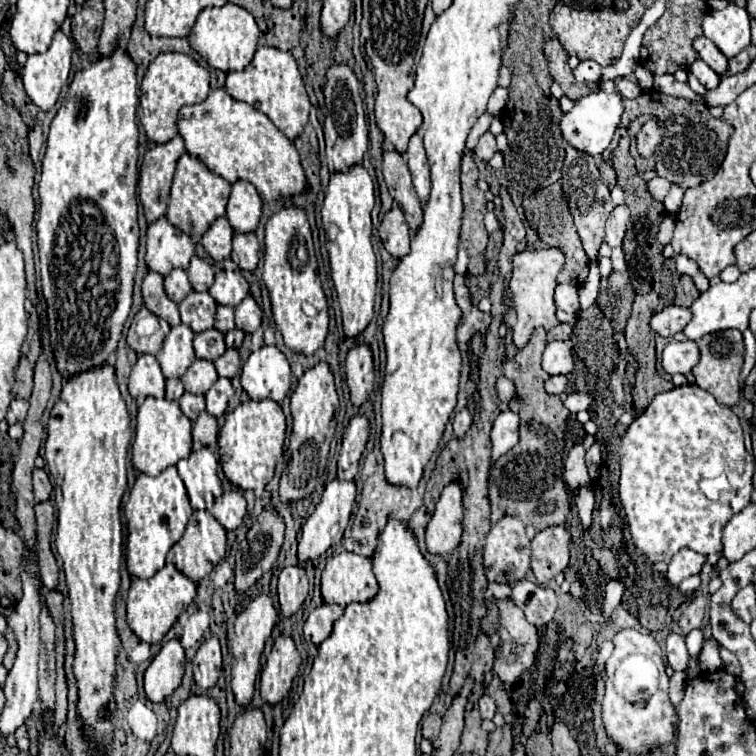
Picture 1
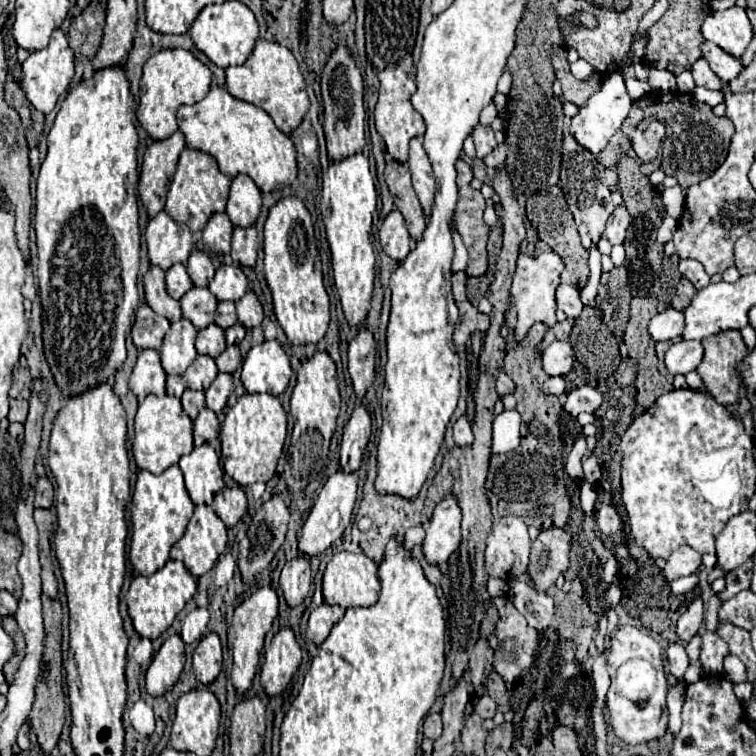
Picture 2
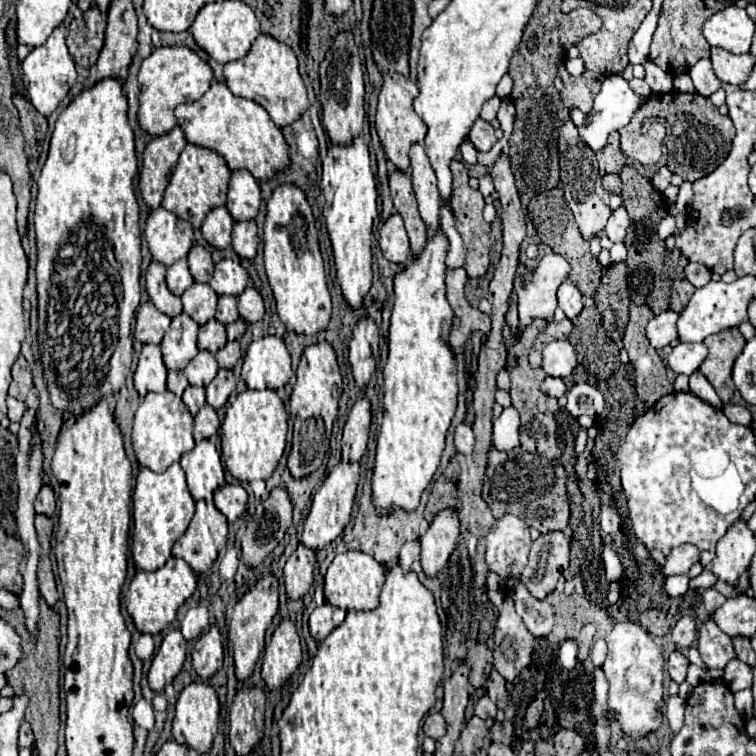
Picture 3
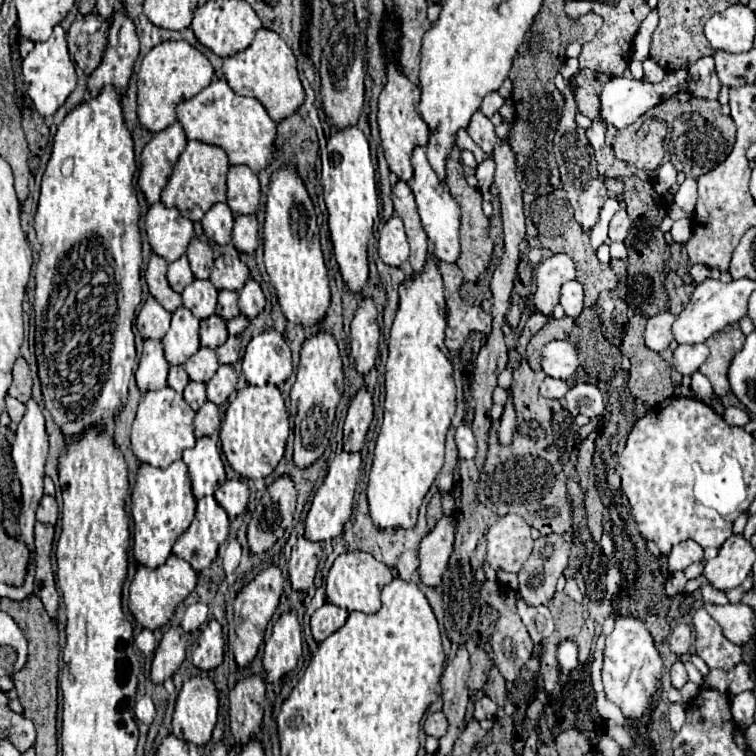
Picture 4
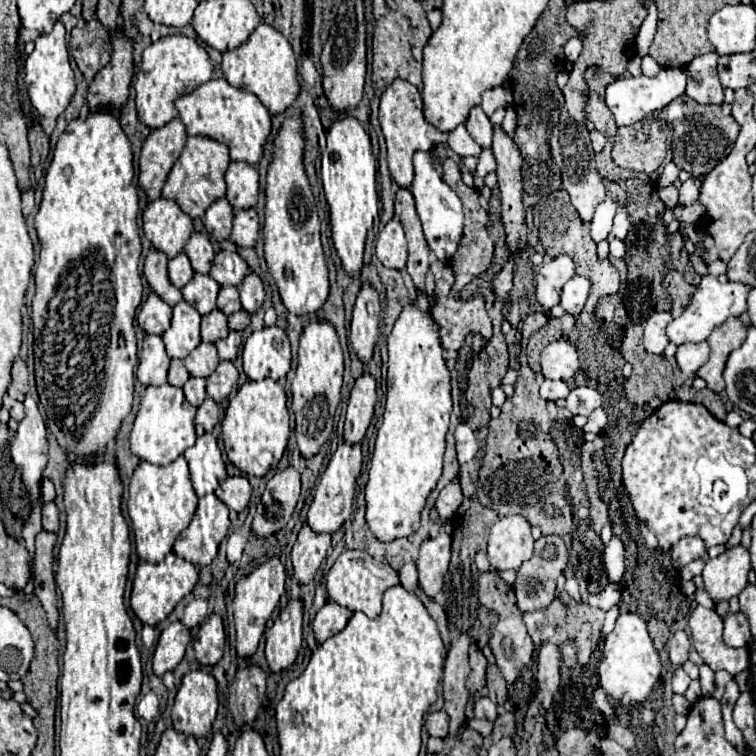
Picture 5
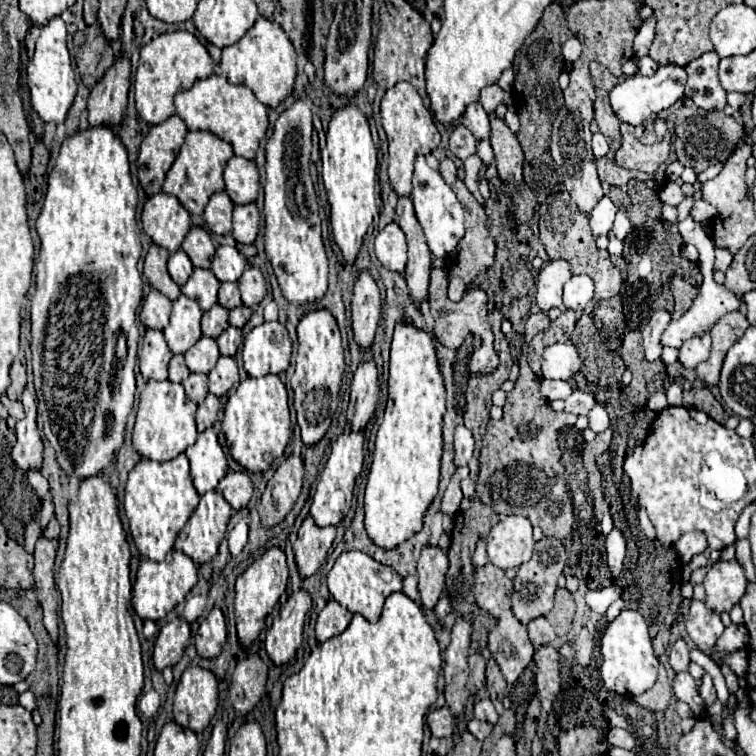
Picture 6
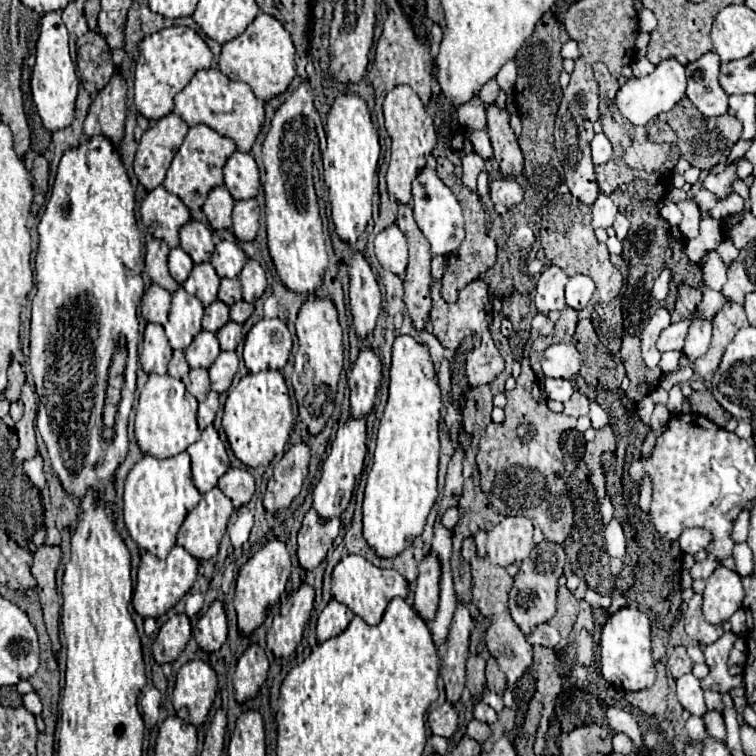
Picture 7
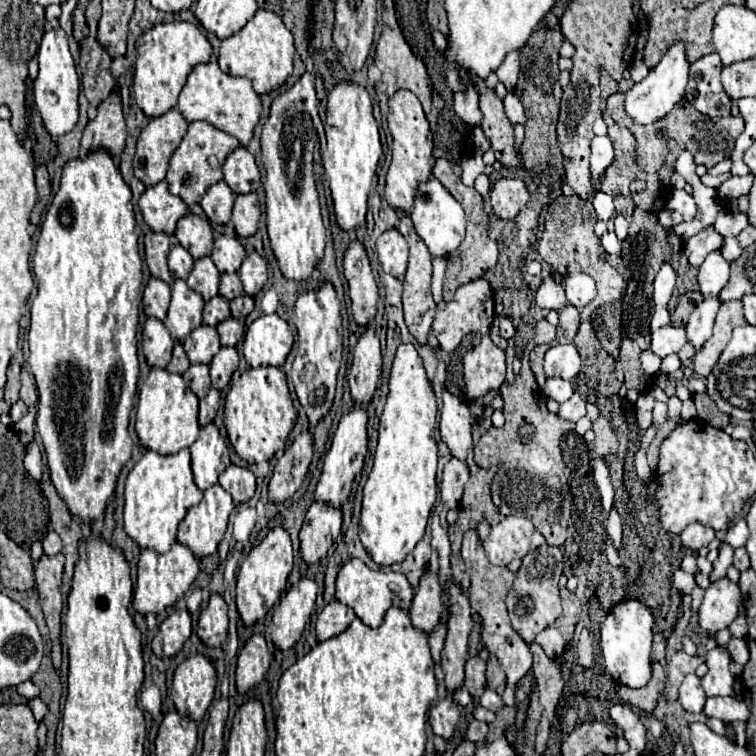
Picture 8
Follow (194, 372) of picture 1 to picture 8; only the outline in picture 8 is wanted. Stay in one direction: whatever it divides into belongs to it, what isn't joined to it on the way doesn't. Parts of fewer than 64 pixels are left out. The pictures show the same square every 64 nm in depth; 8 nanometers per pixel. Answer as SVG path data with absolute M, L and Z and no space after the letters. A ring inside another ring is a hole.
M208 324L194 328L188 334L188 340L184 340L184 350L192 364L208 364L220 350L220 338L216 328Z

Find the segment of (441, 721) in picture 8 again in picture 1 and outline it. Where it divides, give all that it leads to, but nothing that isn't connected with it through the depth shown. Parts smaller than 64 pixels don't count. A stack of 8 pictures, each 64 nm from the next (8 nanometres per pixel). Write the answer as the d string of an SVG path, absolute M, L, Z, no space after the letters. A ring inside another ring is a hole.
M428 714L422 720L422 736L428 740L434 740L440 734L440 716L438 714Z

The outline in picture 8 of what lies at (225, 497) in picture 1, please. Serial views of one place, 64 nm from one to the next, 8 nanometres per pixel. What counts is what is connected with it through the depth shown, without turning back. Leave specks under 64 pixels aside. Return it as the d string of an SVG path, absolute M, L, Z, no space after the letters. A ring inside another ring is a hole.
M230 464L220 474L220 486L232 494L234 504L242 504L254 496L256 478L248 468L240 468L236 464Z

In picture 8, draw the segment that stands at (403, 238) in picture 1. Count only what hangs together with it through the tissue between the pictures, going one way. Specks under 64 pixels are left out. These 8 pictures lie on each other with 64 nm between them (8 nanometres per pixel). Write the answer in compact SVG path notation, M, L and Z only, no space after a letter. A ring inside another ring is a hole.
M396 228L384 232L376 240L376 252L378 252L382 270L402 282L406 274L406 264L408 264L408 244L404 236Z

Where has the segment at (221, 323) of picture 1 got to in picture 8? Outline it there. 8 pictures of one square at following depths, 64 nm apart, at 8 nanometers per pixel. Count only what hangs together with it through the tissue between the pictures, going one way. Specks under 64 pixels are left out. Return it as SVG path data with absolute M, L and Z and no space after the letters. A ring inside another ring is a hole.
M224 272L224 274L220 276L220 294L222 294L224 298L232 300L232 298L240 296L242 292L244 292L244 290L242 290L242 282L240 282L240 278L238 278L236 272L234 272L234 274Z

